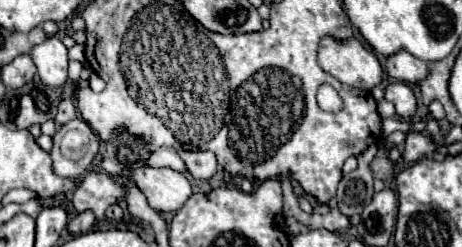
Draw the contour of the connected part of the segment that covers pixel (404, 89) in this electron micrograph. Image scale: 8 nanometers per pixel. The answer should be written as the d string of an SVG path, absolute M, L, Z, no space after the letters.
M390 82L386 86L384 98L396 106L396 114L400 118L410 118L414 114L414 110L416 110L414 90L406 82Z

